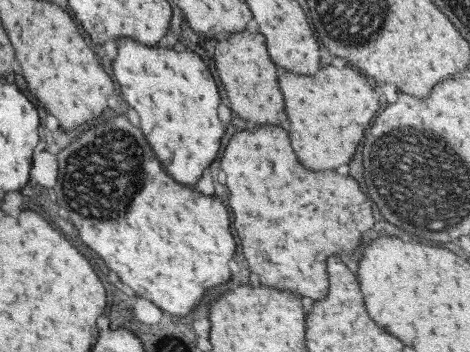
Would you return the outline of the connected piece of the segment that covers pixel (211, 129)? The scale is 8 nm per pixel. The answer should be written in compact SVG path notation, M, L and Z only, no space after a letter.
M124 38L117 40L120 44L118 56L114 61L114 78L122 88L124 100L138 112L140 128L150 142L154 154L162 162L162 166L168 170L168 174L184 186L196 186L196 182L202 178L204 170L214 162L214 158L220 152L222 136L224 136L224 124L218 116L218 86L208 70L208 66L200 60L194 52L176 52L176 50L162 48L148 48L142 46L137 40Z

